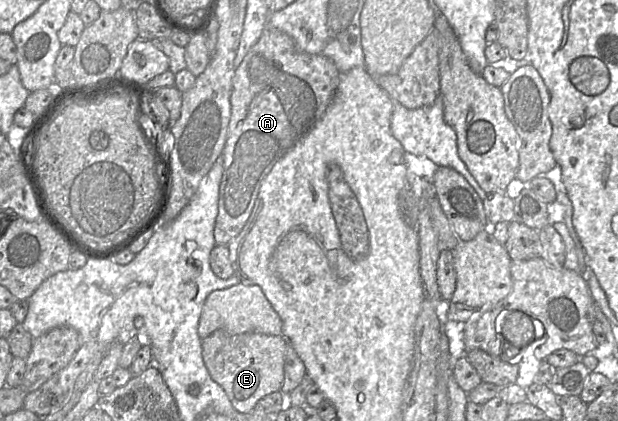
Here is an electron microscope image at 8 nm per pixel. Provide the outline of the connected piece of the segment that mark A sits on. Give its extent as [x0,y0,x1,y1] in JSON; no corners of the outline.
[214,25,340,245]

